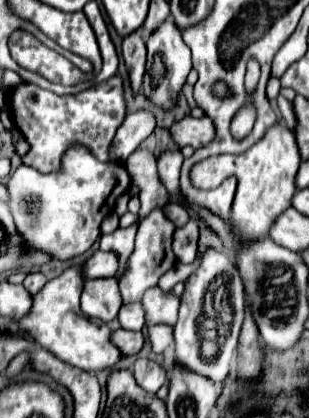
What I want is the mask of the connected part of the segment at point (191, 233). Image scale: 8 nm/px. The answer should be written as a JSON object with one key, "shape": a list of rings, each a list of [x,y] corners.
{"shape":[[[189,220],[187,226],[177,228],[173,236],[173,252],[177,254],[177,260],[183,264],[191,264],[197,254],[197,238],[199,230],[193,220]]]}

